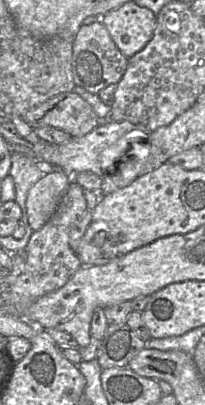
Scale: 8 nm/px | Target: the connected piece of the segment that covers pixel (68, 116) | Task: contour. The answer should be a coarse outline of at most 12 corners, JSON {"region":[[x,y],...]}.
{"region":[[74,91],[54,96],[21,118],[72,137],[100,124]]}

